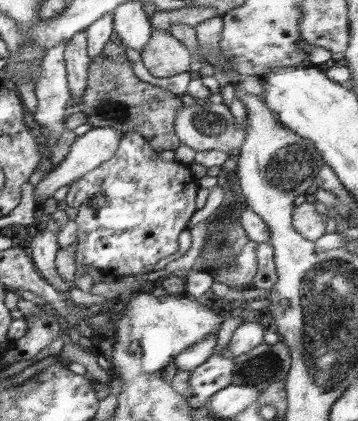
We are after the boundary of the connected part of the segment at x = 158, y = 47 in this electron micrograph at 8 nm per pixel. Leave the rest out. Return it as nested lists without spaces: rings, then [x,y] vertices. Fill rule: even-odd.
[[[153,28],[150,41],[145,46],[140,51],[142,63],[153,76],[169,78],[190,70],[191,50],[170,32]]]

